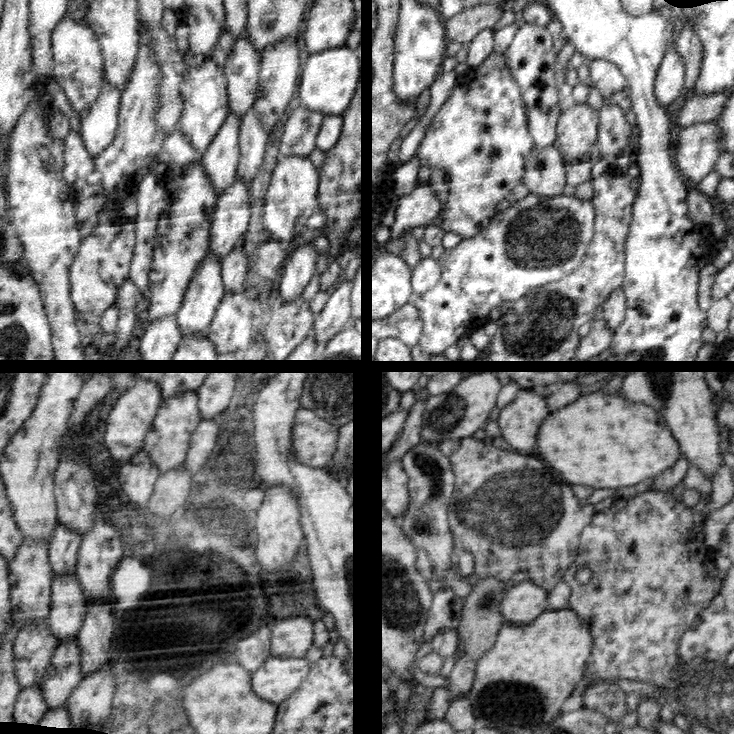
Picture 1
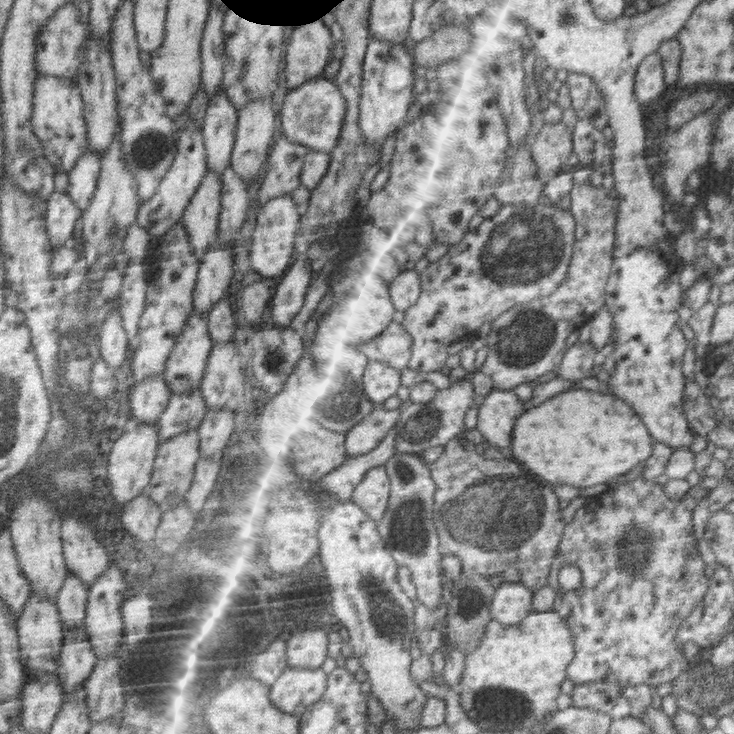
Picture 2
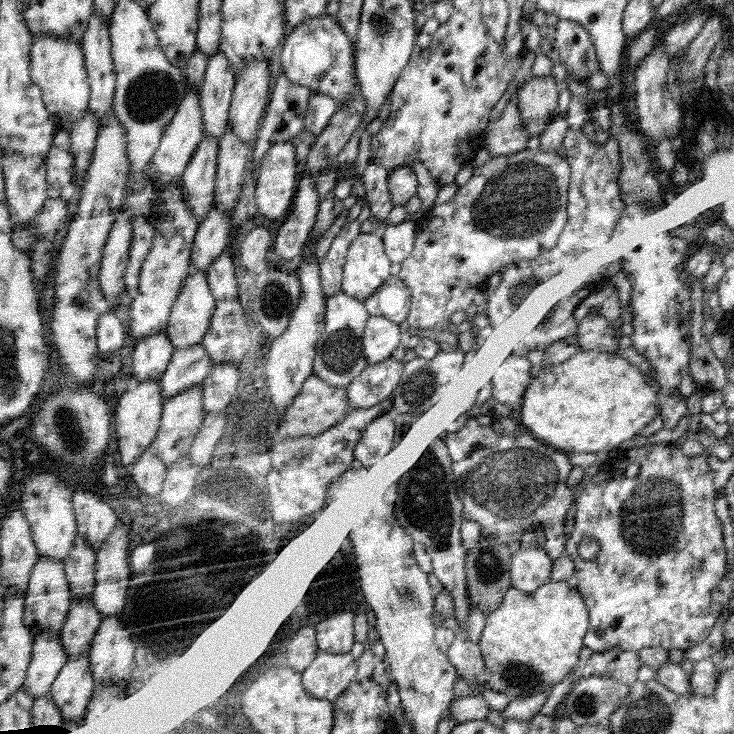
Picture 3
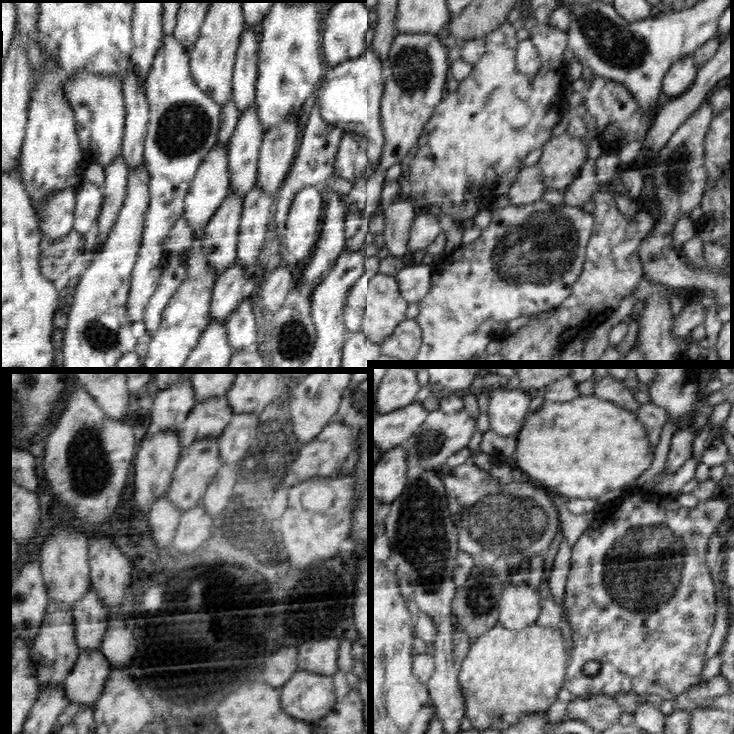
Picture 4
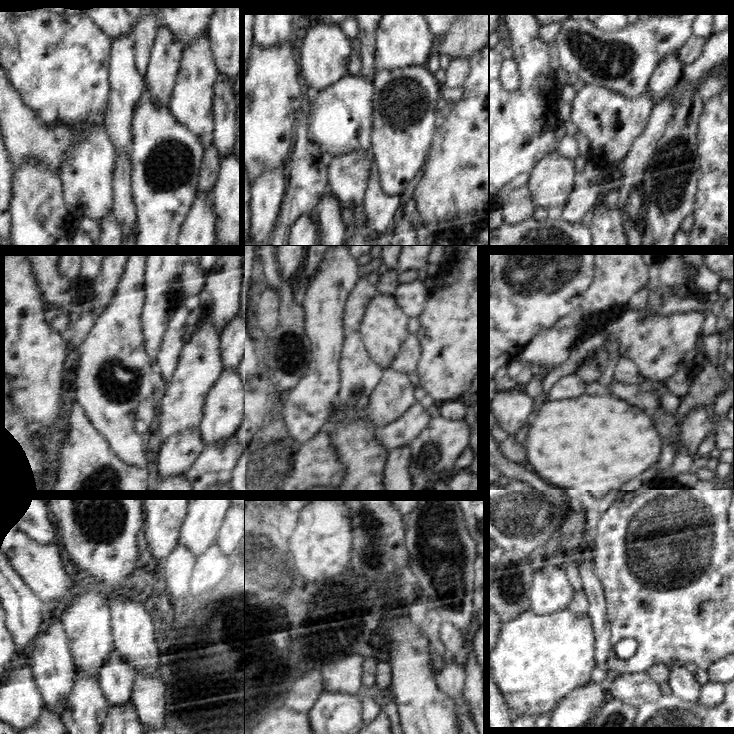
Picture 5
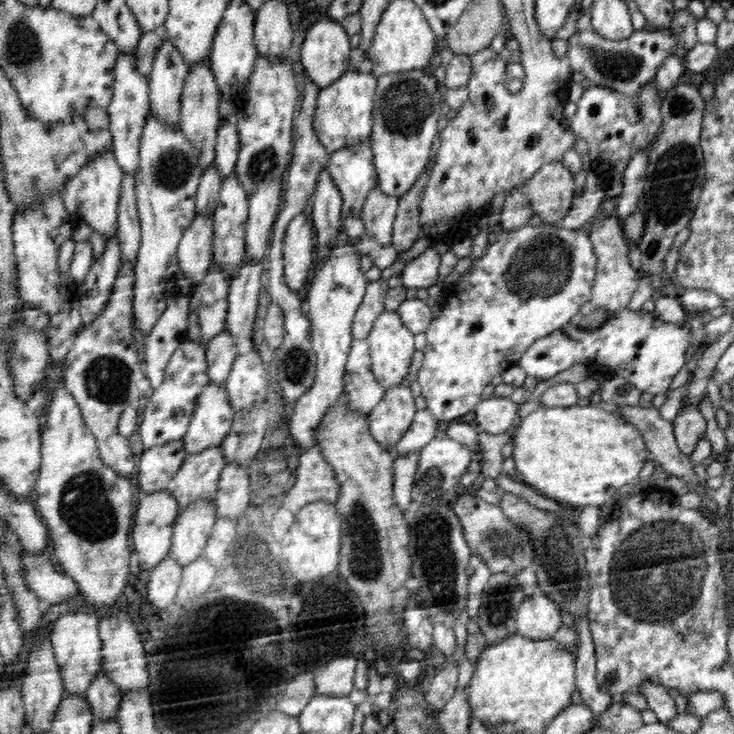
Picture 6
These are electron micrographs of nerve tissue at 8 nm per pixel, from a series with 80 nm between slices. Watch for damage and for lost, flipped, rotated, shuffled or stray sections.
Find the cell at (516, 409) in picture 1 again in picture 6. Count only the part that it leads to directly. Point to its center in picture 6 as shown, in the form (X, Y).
(496, 416)

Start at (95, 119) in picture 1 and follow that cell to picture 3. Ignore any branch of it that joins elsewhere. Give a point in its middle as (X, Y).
(84, 137)

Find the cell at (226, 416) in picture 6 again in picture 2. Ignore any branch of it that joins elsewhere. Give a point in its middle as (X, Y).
(185, 371)

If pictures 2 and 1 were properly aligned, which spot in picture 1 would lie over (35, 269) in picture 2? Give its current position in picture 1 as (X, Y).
(48, 219)

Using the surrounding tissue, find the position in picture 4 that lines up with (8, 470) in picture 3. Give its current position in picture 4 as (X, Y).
(24, 496)

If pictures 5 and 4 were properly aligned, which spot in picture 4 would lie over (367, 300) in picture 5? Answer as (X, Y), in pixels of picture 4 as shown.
(369, 280)

